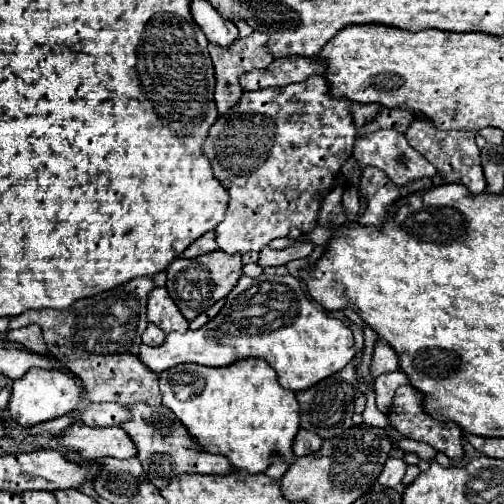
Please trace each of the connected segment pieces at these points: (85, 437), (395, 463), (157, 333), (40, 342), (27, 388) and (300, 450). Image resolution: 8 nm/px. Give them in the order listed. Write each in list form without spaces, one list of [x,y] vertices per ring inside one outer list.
[[[81,422],[71,424],[61,434],[61,444],[67,450],[77,452],[83,460],[93,460],[101,456],[131,458],[137,456],[137,448],[131,438],[117,428],[89,428]]]
[[[389,458],[385,462],[385,468],[379,476],[379,484],[383,486],[389,486],[389,488],[397,488],[401,484],[401,478],[405,474],[405,462],[401,458]]]
[[[149,324],[145,334],[143,334],[143,344],[149,344],[149,346],[161,346],[165,342],[165,332],[161,332],[161,328],[157,328],[155,324]]]
[[[31,324],[27,328],[19,328],[19,330],[11,330],[7,332],[9,340],[23,344],[25,348],[29,348],[29,352],[47,352],[41,328],[37,324]]]
[[[29,368],[21,380],[13,380],[11,386],[11,400],[9,400],[9,414],[15,424],[19,426],[35,426],[63,414],[69,414],[77,408],[81,398],[81,388],[77,386],[75,378],[67,372],[55,368]]]
[[[299,430],[295,442],[293,442],[293,452],[295,456],[307,456],[307,454],[313,454],[321,448],[323,440],[315,434],[315,432],[309,432],[309,430]]]

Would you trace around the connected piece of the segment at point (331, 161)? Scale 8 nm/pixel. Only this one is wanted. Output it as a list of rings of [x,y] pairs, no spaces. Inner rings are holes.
[[[313,74],[303,82],[283,88],[245,92],[227,116],[217,118],[203,144],[203,154],[211,162],[213,176],[229,192],[225,220],[215,228],[219,250],[227,254],[259,252],[273,238],[287,236],[291,226],[297,226],[301,232],[311,232],[317,226],[323,194],[331,190],[335,174],[351,156],[353,144],[355,124],[351,118],[351,102],[347,98],[333,98],[321,74]]]

